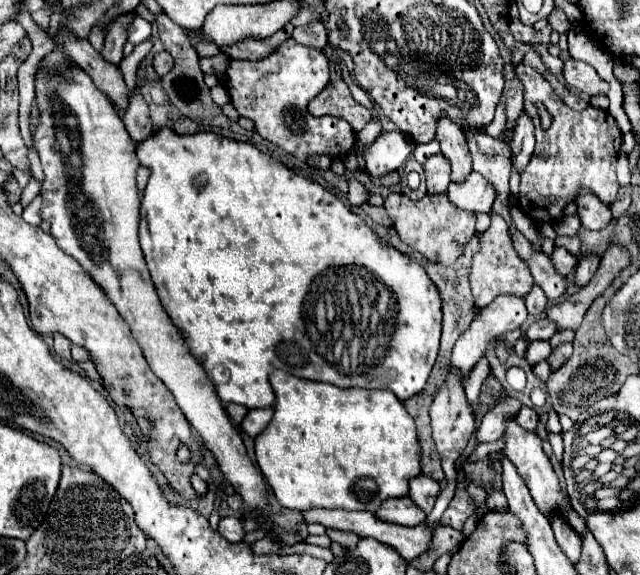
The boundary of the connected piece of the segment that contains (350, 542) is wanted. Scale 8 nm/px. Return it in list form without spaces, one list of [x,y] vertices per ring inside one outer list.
[[[327,530],[327,536],[333,540],[333,542],[337,542],[337,544],[341,544],[345,550],[351,550],[351,548],[355,548],[357,546],[357,542],[359,542],[359,536],[355,536],[355,534],[351,534],[351,532],[339,532],[339,530]]]

